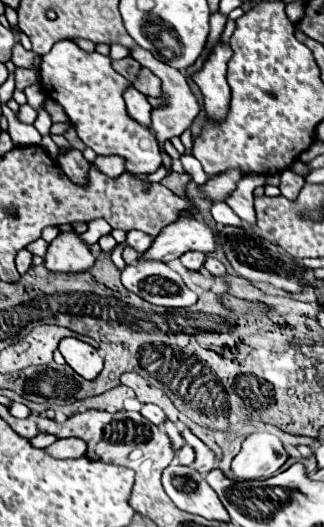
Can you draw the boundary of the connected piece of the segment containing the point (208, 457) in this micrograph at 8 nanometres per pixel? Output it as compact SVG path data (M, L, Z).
M185 426L183 430L181 430L181 436L185 438L185 442L197 452L197 458L195 458L195 462L193 462L193 468L195 470L199 470L199 472L209 472L209 470L213 470L215 468L215 454Z

